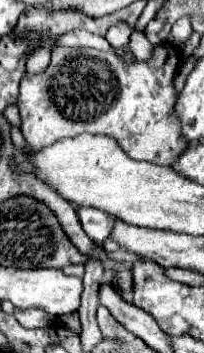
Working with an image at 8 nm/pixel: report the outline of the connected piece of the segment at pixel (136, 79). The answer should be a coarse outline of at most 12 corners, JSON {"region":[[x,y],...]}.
{"region":[[55,48],[21,80],[33,150],[83,132],[161,166],[185,150],[177,50]]}

